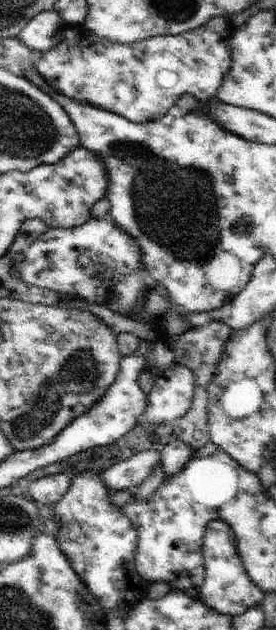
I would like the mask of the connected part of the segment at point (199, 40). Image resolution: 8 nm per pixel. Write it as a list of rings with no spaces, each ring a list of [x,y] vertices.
[[[216,17],[210,18],[206,26],[190,32],[172,36],[156,35],[142,41],[118,44],[104,41],[86,30],[84,25],[74,25],[63,31],[64,37],[54,48],[41,53],[35,66],[44,82],[66,98],[74,102],[88,102],[90,106],[119,114],[133,123],[142,123],[156,114],[165,115],[168,110],[175,108],[174,104],[182,94],[192,94],[199,102],[215,99],[219,86],[232,66],[228,42],[233,33],[230,20]]]

